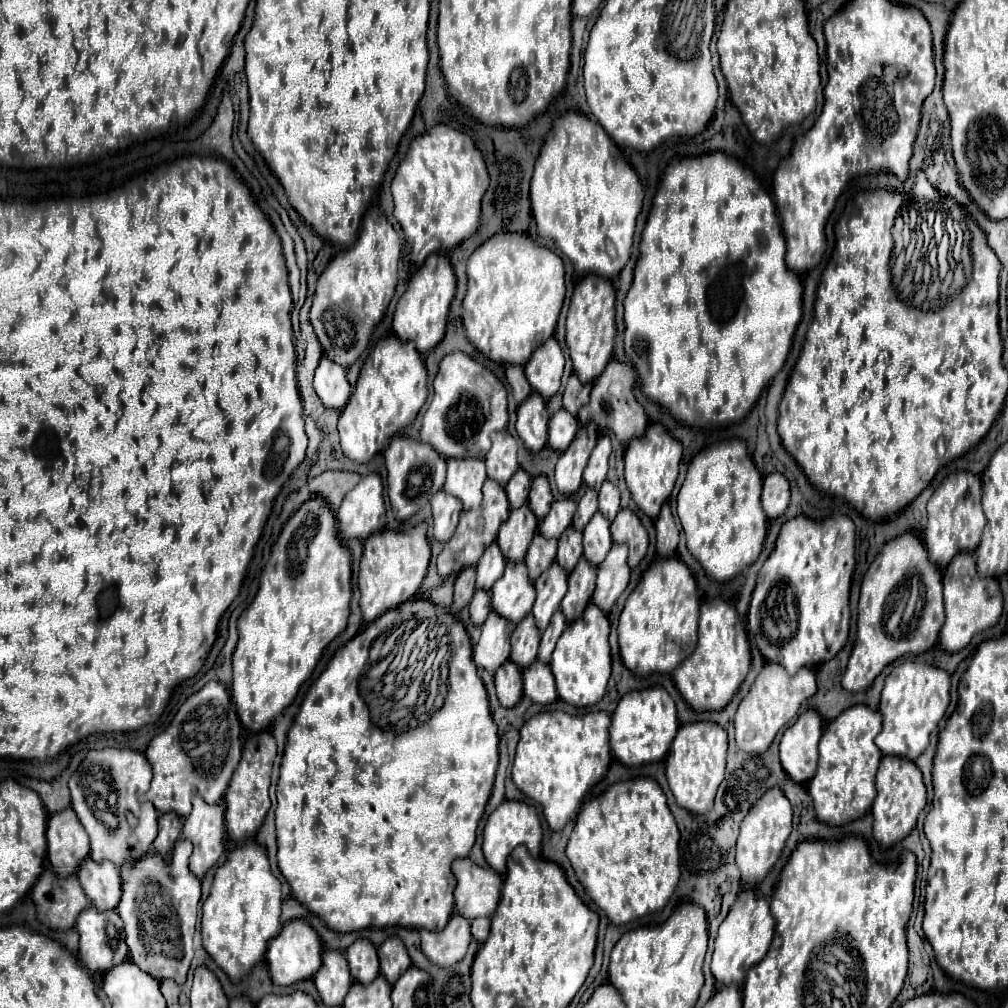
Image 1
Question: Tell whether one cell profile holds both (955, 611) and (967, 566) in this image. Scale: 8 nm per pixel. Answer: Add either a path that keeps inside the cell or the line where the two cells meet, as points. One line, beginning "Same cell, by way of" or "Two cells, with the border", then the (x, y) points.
Same cell, by way of (949, 608)

